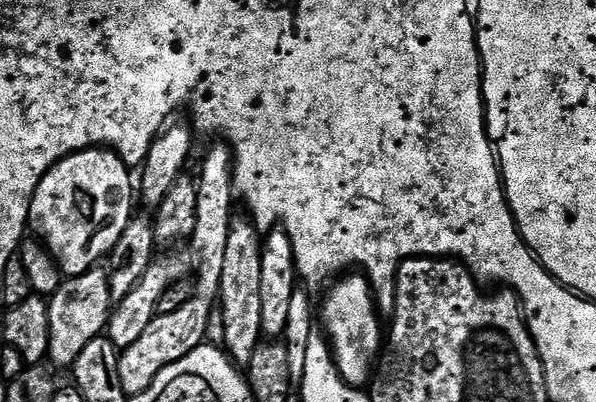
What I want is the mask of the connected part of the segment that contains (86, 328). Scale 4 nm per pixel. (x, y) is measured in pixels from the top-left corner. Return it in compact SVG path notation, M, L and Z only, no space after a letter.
M101 270L85 272L81 276L62 279L59 290L48 297L49 321L51 322L51 342L49 343L48 363L57 368L72 369L75 358L83 354L87 342L102 335L108 329L109 318L115 307L109 289L110 277Z

